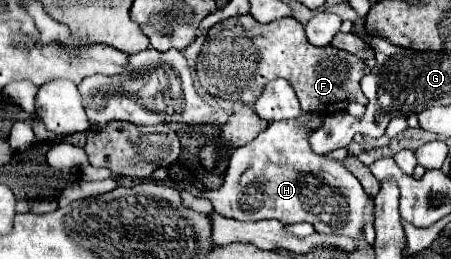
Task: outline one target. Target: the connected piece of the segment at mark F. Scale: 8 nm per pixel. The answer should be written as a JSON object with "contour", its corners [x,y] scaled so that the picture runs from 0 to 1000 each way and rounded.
{"contour":[[[517,62],[477,93],[446,185],[437,293],[450,340],[481,378],[565,402],[592,317],[632,301],[659,355],[667,425],[694,425],[716,448],[765,432],[778,394],[814,402],[796,309],[818,278],[805,232],[738,178],[698,185],[685,170],[672,100],[654,69],[623,69],[579,93],[565,69]]]}

